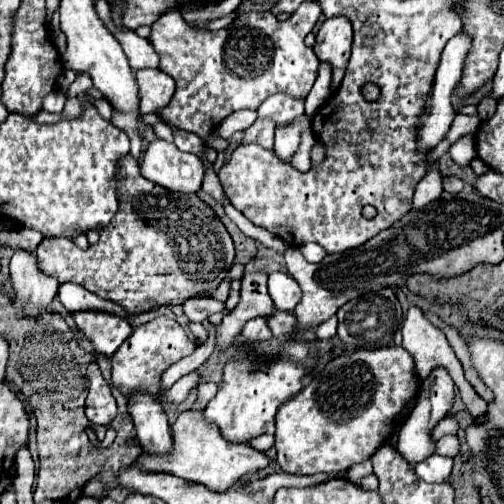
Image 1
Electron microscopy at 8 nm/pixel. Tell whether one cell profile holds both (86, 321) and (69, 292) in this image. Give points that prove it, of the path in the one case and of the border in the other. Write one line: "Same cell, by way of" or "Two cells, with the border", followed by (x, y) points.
Two cells, with the border (74, 315), (77, 312), (82, 311), (97, 311), (112, 314), (127, 319), (130, 322)

